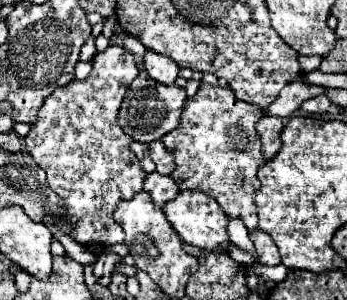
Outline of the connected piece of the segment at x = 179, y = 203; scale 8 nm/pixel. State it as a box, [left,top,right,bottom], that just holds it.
[164,191,230,251]

